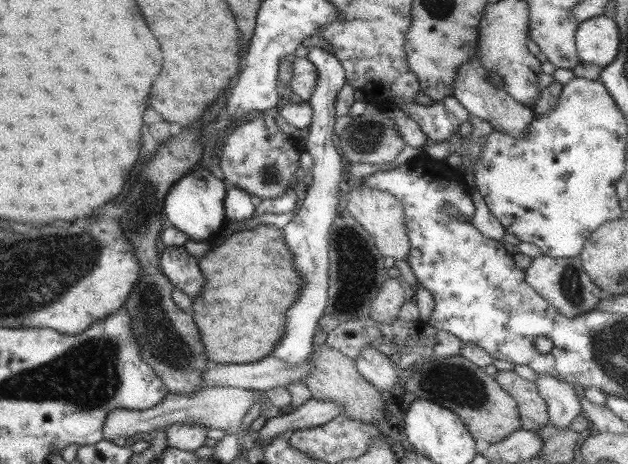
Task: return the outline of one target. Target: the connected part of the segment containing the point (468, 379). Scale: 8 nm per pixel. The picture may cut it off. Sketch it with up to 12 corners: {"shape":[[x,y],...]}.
{"shape":[[462,355],[416,365],[400,393],[456,413],[475,441],[521,428],[517,401]]}

